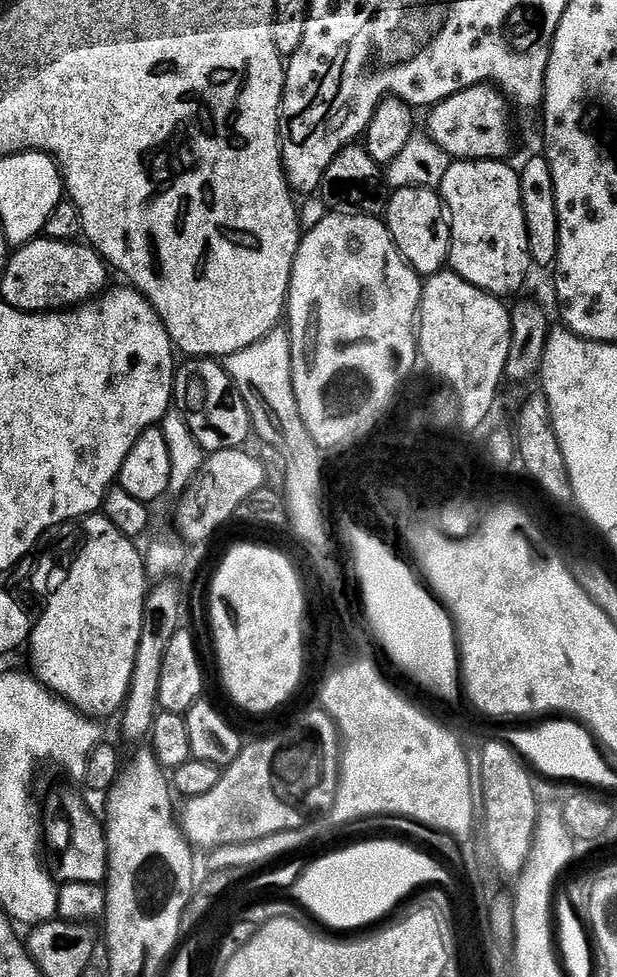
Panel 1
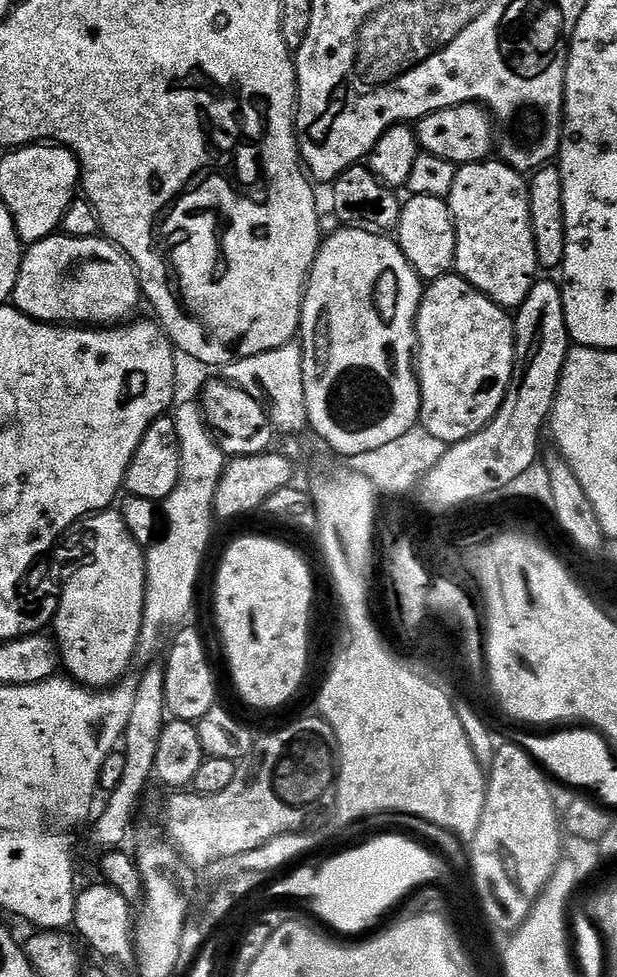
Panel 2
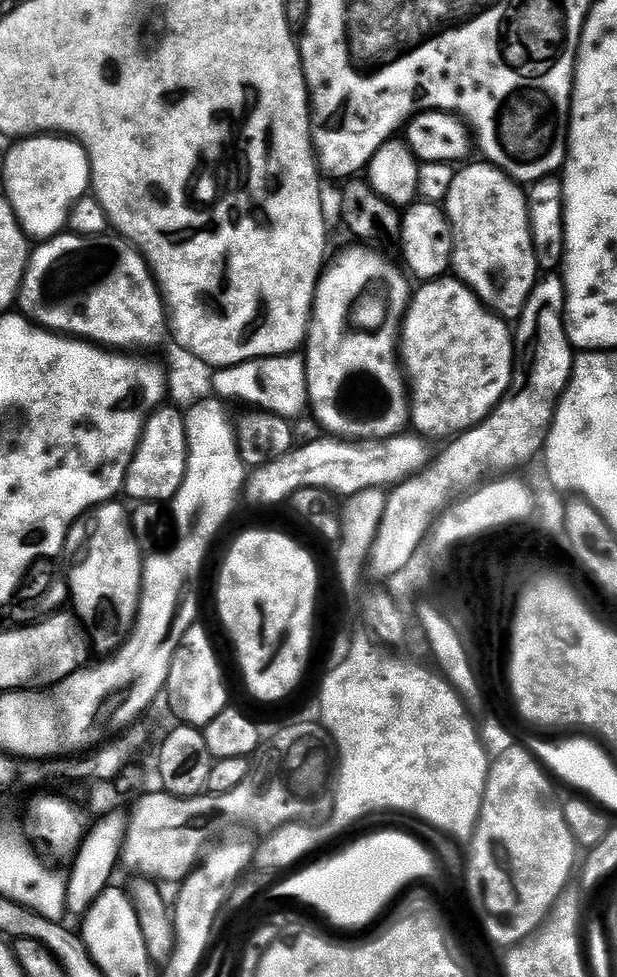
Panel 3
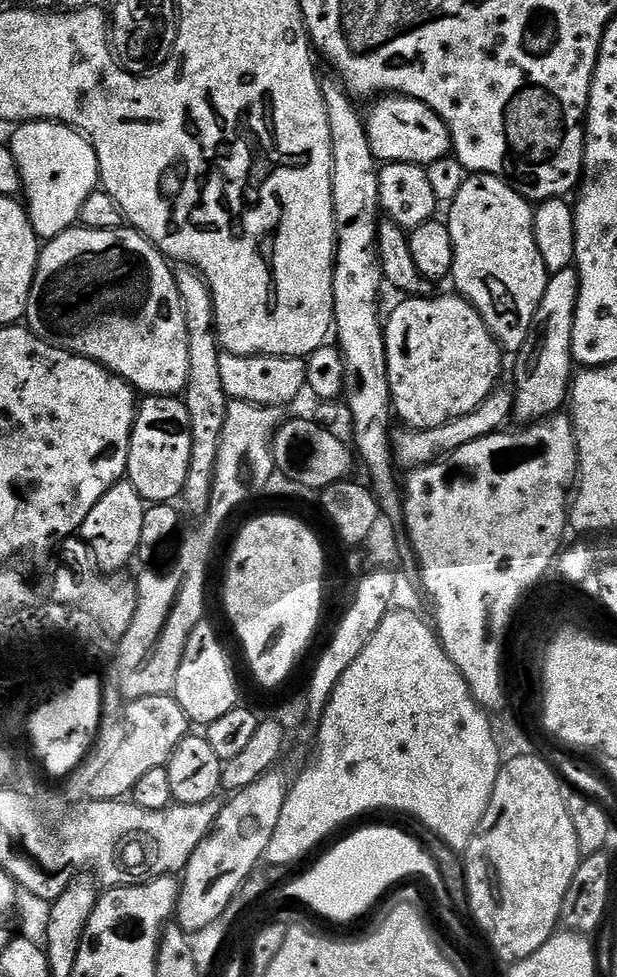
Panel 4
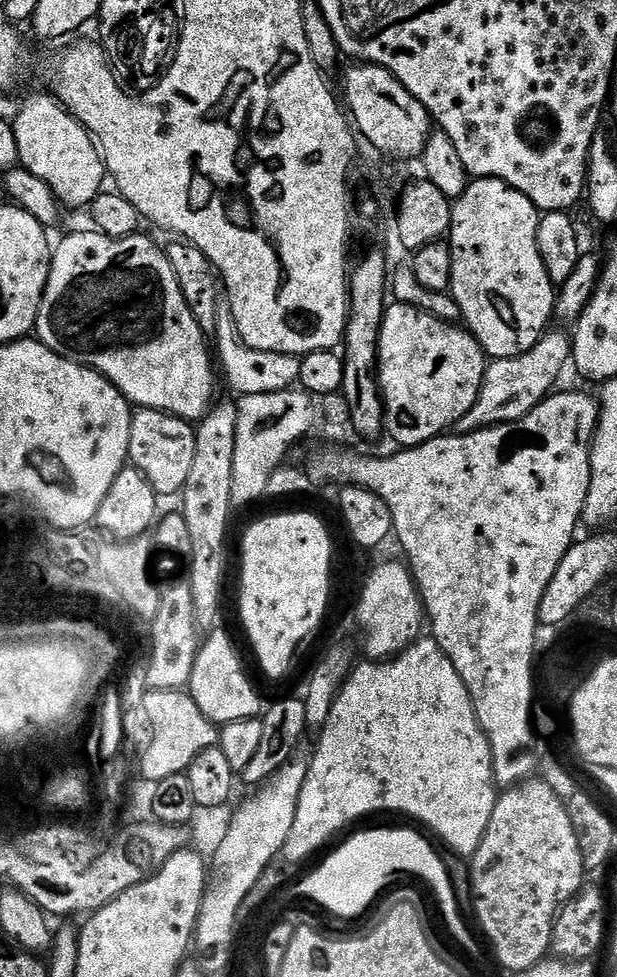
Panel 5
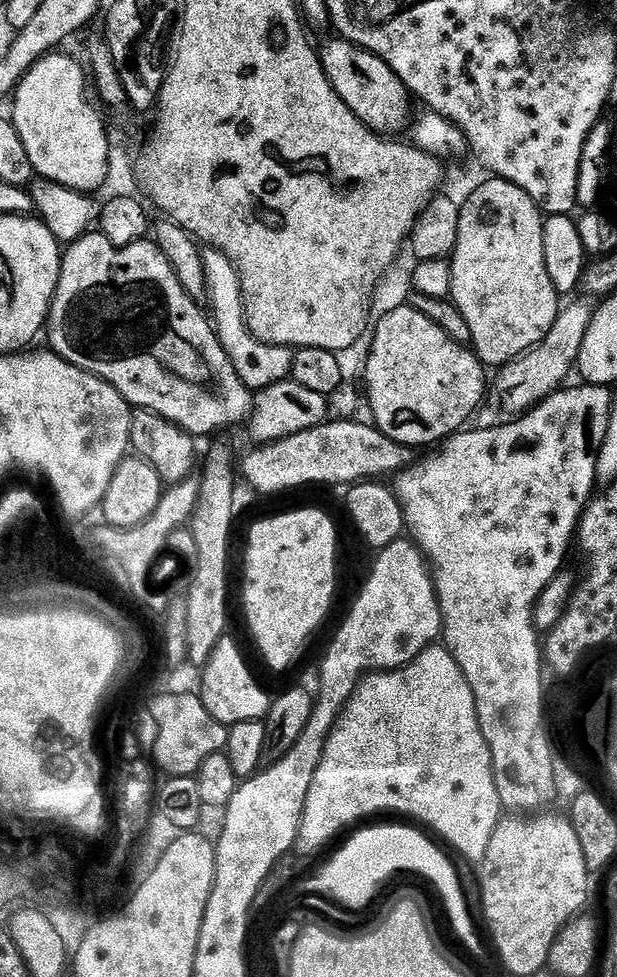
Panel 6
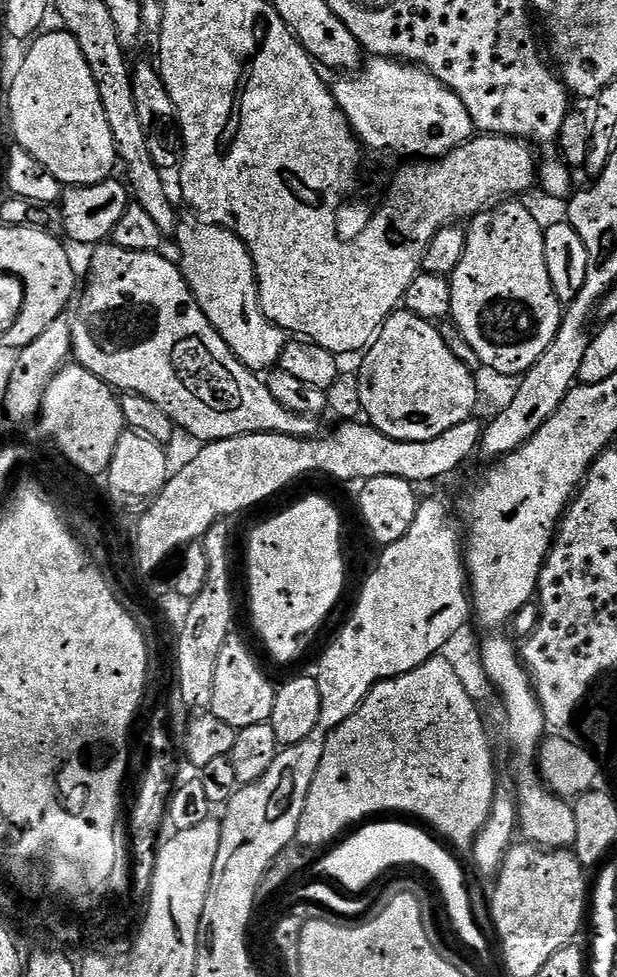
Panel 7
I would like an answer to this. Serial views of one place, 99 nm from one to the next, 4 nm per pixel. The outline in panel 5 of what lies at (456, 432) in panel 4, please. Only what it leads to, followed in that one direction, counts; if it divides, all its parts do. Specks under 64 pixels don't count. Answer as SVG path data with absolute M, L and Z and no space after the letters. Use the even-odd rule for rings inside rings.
M549 331L526 354L492 360L484 369L482 386L474 406L454 426L457 433L477 432L480 428L493 428L496 424L509 424L521 420L534 410L557 387L564 367L569 367L572 358L571 335Z

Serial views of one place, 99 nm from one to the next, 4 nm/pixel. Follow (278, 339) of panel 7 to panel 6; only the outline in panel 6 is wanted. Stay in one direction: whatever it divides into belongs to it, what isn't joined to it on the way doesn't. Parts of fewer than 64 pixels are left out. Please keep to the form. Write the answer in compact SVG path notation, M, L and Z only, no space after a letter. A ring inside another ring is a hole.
M208 250L203 253L204 286L206 297L212 303L210 316L214 321L216 336L226 350L238 378L250 390L259 390L279 380L287 380L292 374L293 349L283 344L267 344L258 339L248 328L244 317L244 299L240 296L240 279L236 267L229 262L222 252Z

